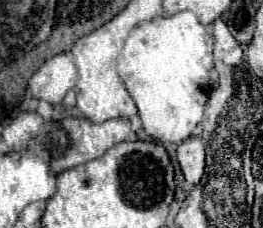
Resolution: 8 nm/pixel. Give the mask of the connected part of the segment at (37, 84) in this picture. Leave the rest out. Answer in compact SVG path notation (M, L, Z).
M58 53L50 57L28 81L28 91L36 99L44 99L52 105L62 103L64 95L76 85L76 65L70 53Z

